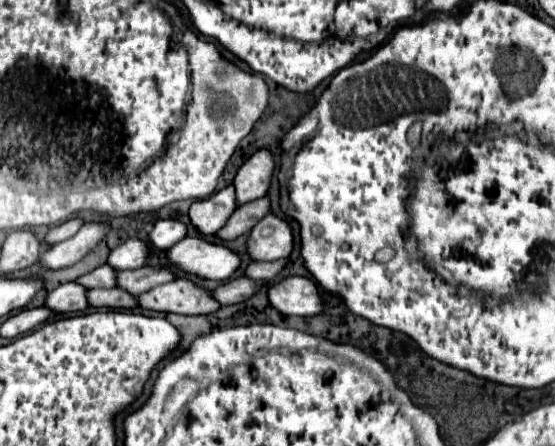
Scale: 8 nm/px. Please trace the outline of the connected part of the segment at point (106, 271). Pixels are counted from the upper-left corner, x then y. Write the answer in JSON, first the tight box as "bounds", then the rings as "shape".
{"bounds":[78,263,118,289],"shape":[[[106,263],[106,265],[94,269],[92,273],[82,275],[82,279],[78,279],[78,281],[84,283],[86,287],[90,287],[90,289],[94,289],[94,287],[106,287],[106,289],[110,289],[110,287],[118,287],[118,277],[116,275],[118,275],[116,269]]]}

